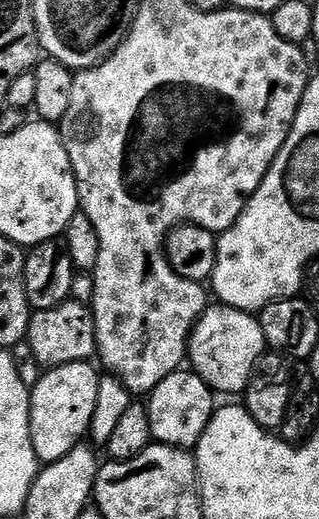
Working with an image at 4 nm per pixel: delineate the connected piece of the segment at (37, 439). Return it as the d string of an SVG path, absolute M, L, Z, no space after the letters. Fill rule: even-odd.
M92 362L72 363L50 367L29 393L29 424L31 445L42 464L67 457L71 449L82 446L88 436L91 417L95 413L95 400L99 398L101 375Z

